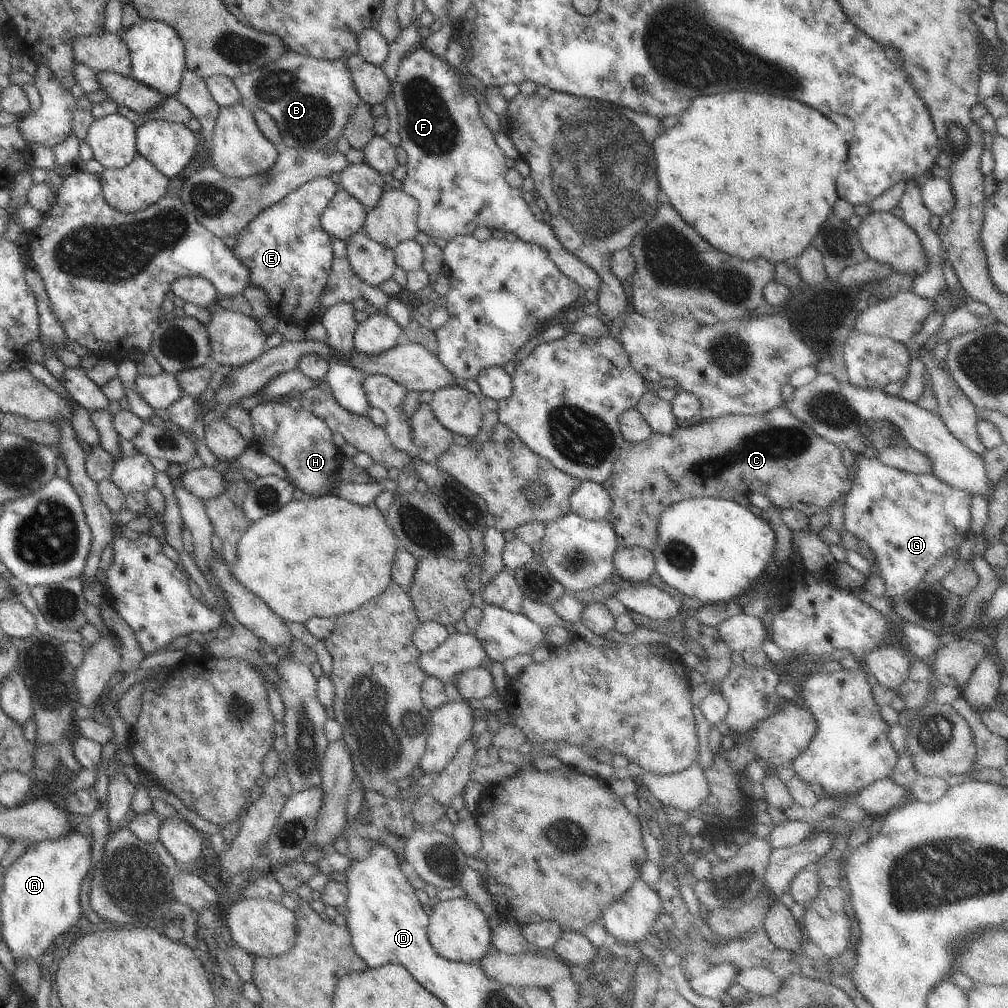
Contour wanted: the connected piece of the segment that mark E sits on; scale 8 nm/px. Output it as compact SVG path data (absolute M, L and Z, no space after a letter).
M330 177L308 181L284 196L282 200L261 210L239 232L238 242L231 248L231 251L239 258L239 262L249 270L248 285L264 290L264 294L268 296L269 310L279 321L306 328L322 318L322 314L319 314L323 306L320 299L324 296L327 287L334 255L331 236L321 228L320 217L338 188L332 183Z

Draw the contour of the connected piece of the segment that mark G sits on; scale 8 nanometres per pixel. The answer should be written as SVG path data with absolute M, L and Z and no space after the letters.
M852 448L852 451L855 456L856 468L856 477L854 478L854 483L851 486L851 489L846 494L845 498L845 507L843 509L844 513L844 524L848 532L856 535L859 540L864 541L864 543L873 550L875 554L874 566L877 566L880 576L885 580L885 594L888 597L897 598L906 594L909 590L912 590L915 586L918 586L918 583L922 580L924 574L927 570L930 570L931 566L934 566L934 563L940 559L946 551L951 551L958 549L960 544L964 542L969 532L969 524L971 521L971 494L968 491L954 488L949 484L946 484L944 481L940 481L939 478L930 473L909 473L905 470L900 470L899 468L887 465L883 463L878 458L867 458L862 455L861 451L857 451Z

